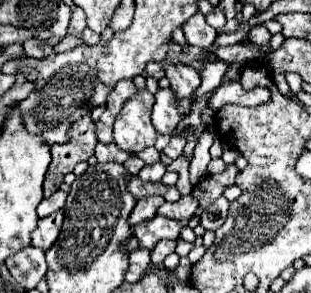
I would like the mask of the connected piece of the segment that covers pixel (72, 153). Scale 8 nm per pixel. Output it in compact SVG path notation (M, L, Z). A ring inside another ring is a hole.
M84 115L70 127L68 143L50 147L52 161L44 181L44 197L50 197L54 191L58 191L64 175L70 173L76 167L76 163L86 161L94 155L94 145L98 143L94 129L96 125L92 123L90 115Z

